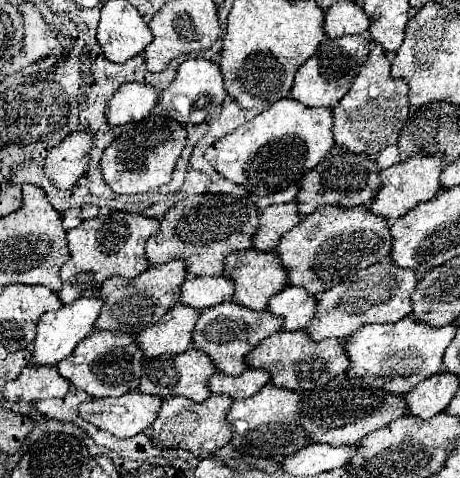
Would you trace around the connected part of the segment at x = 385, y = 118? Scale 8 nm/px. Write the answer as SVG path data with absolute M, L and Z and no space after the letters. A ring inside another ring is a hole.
M376 45L354 77L350 91L342 97L338 107L332 109L334 143L350 153L376 157L390 143L396 143L398 115L404 115L404 105L408 105L408 85L402 79L390 77L390 61L382 47Z

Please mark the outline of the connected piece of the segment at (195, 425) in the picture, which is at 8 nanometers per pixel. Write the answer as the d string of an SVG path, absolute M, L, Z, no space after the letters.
M212 395L204 403L192 403L186 397L170 397L162 403L158 417L150 429L146 429L146 435L150 433L152 443L160 449L188 449L194 457L206 459L230 441L230 425L226 425L230 401L228 395Z

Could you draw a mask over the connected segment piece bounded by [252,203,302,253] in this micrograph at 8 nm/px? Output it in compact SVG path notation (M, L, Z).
M284 203L284 205L272 205L266 209L260 209L260 229L254 235L252 249L256 251L272 251L282 233L290 231L294 223L298 223L302 217L296 211L296 203Z

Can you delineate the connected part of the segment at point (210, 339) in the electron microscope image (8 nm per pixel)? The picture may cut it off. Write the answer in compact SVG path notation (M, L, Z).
M234 301L220 303L220 305L214 305L214 307L200 313L200 317L194 325L192 347L196 351L210 355L218 373L238 375L238 373L248 369L244 365L246 353L252 351L256 345L260 345L262 339L274 335L280 327L282 327L282 319L266 313L266 309L264 311L252 311L252 309L246 309Z

